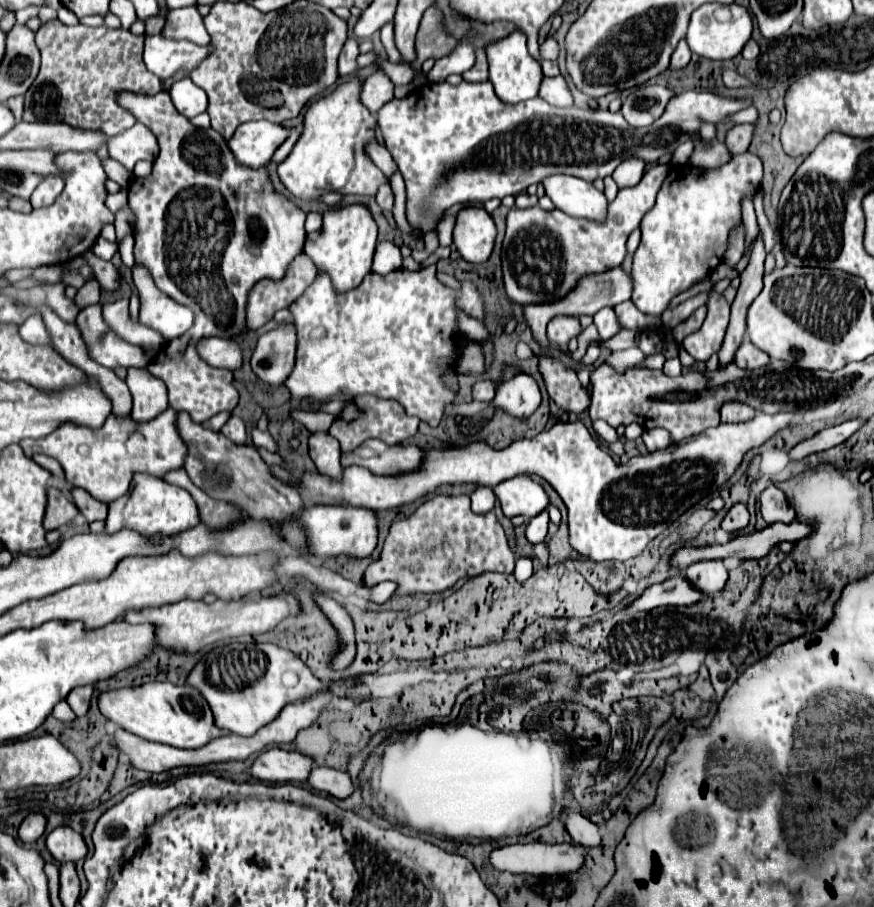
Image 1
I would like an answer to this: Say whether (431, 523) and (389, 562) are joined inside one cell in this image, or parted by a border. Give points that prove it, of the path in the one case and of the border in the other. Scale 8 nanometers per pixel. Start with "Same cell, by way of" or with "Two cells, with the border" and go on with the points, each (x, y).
Same cell, by way of (419, 555)

